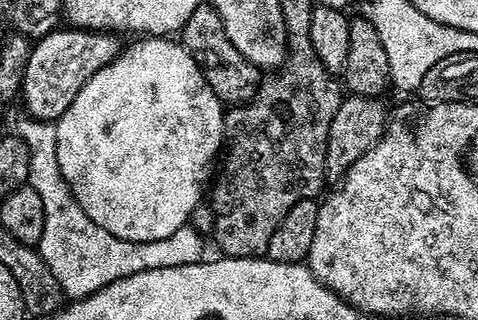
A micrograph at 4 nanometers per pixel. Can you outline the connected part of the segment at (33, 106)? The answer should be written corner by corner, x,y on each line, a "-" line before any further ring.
55,30
47,36
37,39
28,53
28,65
24,68
24,87
22,101
28,107
27,115
33,120
55,122
78,98
78,90
95,72
102,70
122,51
117,37
87,30

